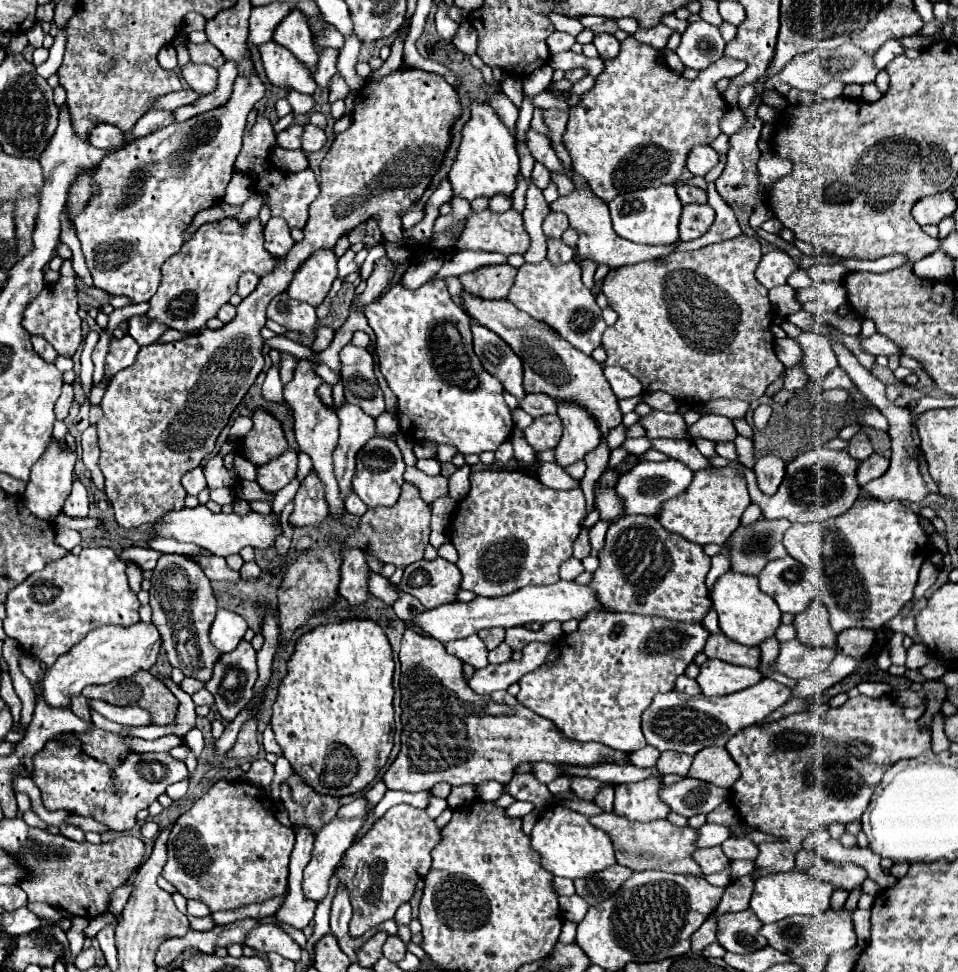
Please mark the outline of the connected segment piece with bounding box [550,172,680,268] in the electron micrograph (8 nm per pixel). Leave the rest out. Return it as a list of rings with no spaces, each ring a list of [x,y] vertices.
[[[572,172],[572,182],[576,184],[576,192],[572,192],[570,196],[564,196],[564,198],[560,196],[556,202],[550,204],[550,210],[552,212],[564,212],[564,214],[568,214],[570,226],[580,232],[578,246],[576,246],[576,256],[574,256],[574,260],[576,260],[578,266],[582,266],[582,262],[590,260],[596,266],[606,264],[606,266],[614,266],[616,268],[616,266],[624,266],[624,264],[636,264],[636,262],[644,262],[644,260],[652,260],[652,258],[662,258],[662,256],[672,254],[678,248],[680,240],[674,242],[674,244],[652,246],[652,244],[634,244],[630,240],[624,240],[624,238],[616,236],[616,232],[614,232],[614,228],[610,224],[610,212],[608,212],[606,202],[602,202],[600,198],[596,198],[590,192],[588,184],[580,176],[576,176],[574,172]]]

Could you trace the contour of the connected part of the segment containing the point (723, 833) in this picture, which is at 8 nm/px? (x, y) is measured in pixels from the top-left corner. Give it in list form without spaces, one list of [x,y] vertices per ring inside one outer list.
[[[704,824],[702,828],[698,828],[700,832],[700,840],[698,840],[698,848],[710,848],[710,846],[720,846],[724,840],[730,838],[730,830],[718,824]]]

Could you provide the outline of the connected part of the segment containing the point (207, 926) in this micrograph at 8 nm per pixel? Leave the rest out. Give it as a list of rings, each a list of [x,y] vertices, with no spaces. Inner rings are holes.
[[[187,916],[190,922],[191,929],[196,931],[208,931],[216,926],[215,922],[210,916],[198,918],[194,916]]]

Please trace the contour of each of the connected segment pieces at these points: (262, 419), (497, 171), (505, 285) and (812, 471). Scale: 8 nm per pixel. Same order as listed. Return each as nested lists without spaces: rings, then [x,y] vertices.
[[[256,408],[252,412],[252,420],[252,430],[240,440],[236,448],[244,460],[248,460],[254,466],[262,466],[290,450],[282,430],[282,422],[278,418],[274,418],[270,412],[262,408]]]
[[[470,96],[470,120],[462,128],[462,142],[458,146],[456,160],[450,168],[450,182],[454,194],[460,194],[468,200],[478,196],[492,198],[494,194],[512,194],[516,188],[516,174],[520,172],[516,140],[512,138],[508,126],[500,120],[498,112],[476,96]]]
[[[510,264],[502,266],[488,266],[480,268],[472,274],[462,274],[460,282],[464,290],[472,296],[484,298],[484,300],[504,300],[514,286],[516,268]]]
[[[816,448],[816,450],[800,454],[786,466],[786,476],[774,496],[761,494],[757,488],[754,472],[738,461],[726,460],[720,456],[708,458],[708,460],[714,467],[733,466],[741,471],[747,481],[747,489],[752,496],[752,502],[756,502],[762,508],[762,514],[768,520],[786,518],[790,522],[820,522],[820,520],[826,520],[826,518],[846,512],[860,494],[860,486],[856,482],[858,460],[848,456],[844,450]]]

